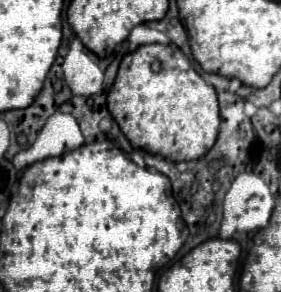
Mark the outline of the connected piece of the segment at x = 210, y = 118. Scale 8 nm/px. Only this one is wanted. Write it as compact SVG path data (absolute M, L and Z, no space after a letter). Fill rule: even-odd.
M142 45L124 55L106 105L134 147L170 157L172 161L200 159L218 135L220 113L216 91L192 69L188 57L174 45ZM152 59L162 61L160 73L150 71Z

